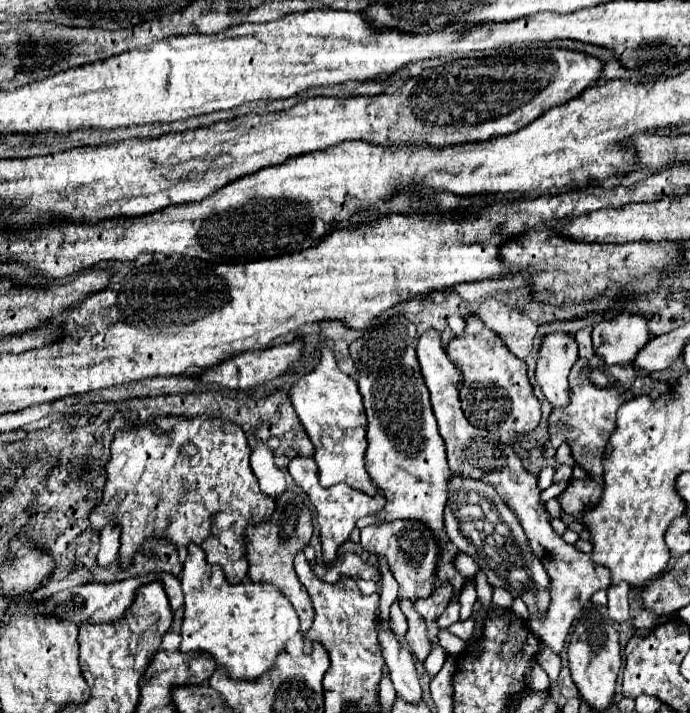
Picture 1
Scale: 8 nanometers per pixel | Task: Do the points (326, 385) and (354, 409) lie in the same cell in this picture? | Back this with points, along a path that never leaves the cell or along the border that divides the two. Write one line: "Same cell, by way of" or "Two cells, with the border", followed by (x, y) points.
Same cell, by way of (338, 401)

